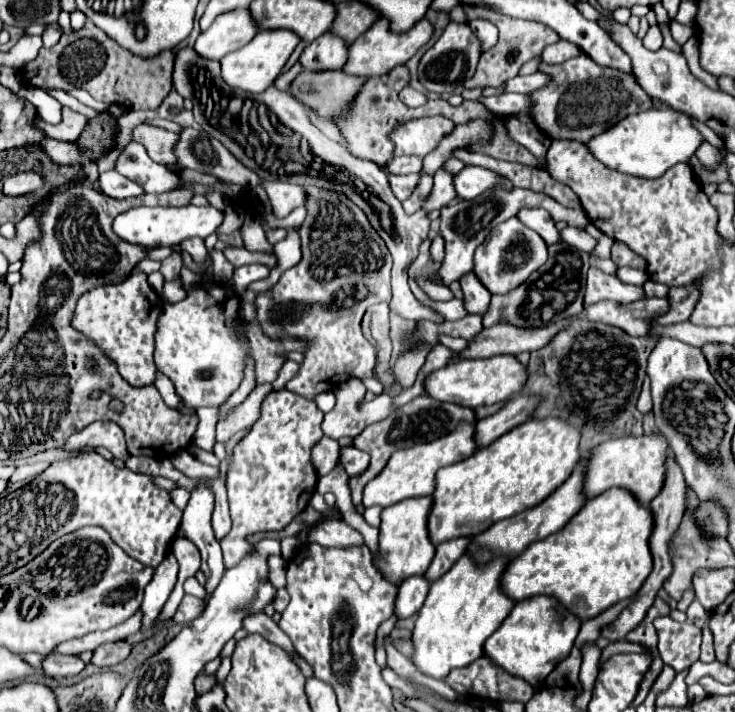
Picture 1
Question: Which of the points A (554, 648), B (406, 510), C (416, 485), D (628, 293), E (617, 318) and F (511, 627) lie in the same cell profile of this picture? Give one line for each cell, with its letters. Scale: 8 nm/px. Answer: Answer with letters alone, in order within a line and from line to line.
A F
B
C
D
E

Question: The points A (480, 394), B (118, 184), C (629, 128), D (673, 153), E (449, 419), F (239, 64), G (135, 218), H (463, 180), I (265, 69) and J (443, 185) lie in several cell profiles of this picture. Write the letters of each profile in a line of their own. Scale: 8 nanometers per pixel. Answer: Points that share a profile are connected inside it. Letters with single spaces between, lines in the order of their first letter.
A
B
C D
E
F I
G
H
J

